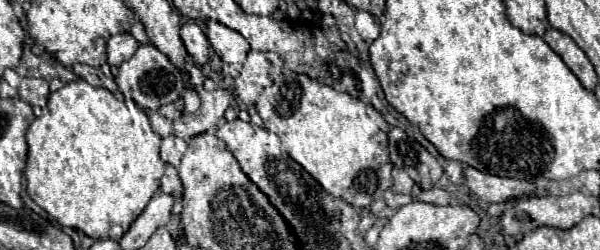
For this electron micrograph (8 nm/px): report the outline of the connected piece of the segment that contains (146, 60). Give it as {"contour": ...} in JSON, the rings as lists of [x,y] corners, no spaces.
{"contour":[[[142,45],[132,59],[124,61],[120,65],[120,73],[116,77],[116,83],[118,83],[118,89],[122,91],[124,97],[132,97],[134,103],[142,109],[152,109],[156,111],[158,107],[162,105],[168,105],[168,103],[174,103],[182,91],[186,89],[186,77],[182,75],[180,69],[176,69],[170,59],[160,53],[154,45]]]}

